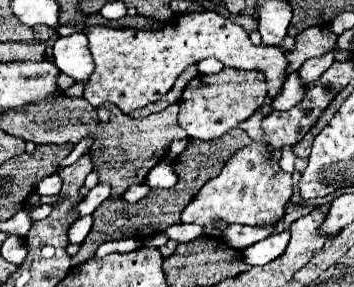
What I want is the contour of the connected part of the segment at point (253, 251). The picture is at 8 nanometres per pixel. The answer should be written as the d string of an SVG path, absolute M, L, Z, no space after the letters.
M289 230L281 233L272 233L265 240L249 246L245 250L245 262L251 266L259 266L259 264L267 264L275 258L279 258L290 240Z

